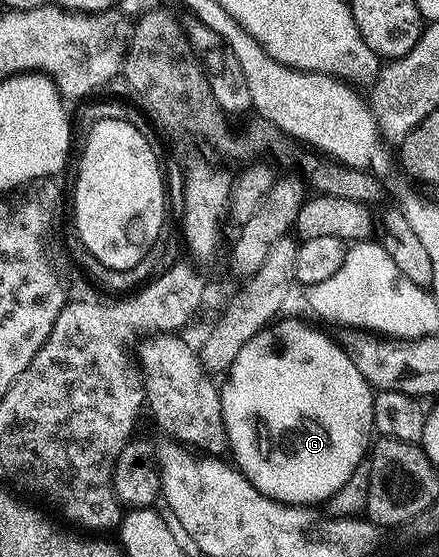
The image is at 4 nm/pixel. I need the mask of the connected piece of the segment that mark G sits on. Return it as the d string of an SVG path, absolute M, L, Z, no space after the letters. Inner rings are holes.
M280 317L257 332L252 339L248 340L243 350L238 352L230 366L229 373L225 378L227 383L222 383L221 386L221 408L223 409L223 419L227 421L227 441L230 453L235 453L236 460L234 459L234 461L237 463L238 469L265 496L278 502L287 502L291 506L323 504L339 491L341 484L345 484L345 480L349 480L349 476L353 476L353 470L368 457L373 445L371 434L376 433L373 420L376 391L365 380L365 376L361 376L361 372L357 372L357 364L353 364L346 349L336 339L335 343L329 335L322 334L317 327L310 326L309 323L302 322L299 318L287 317Z

